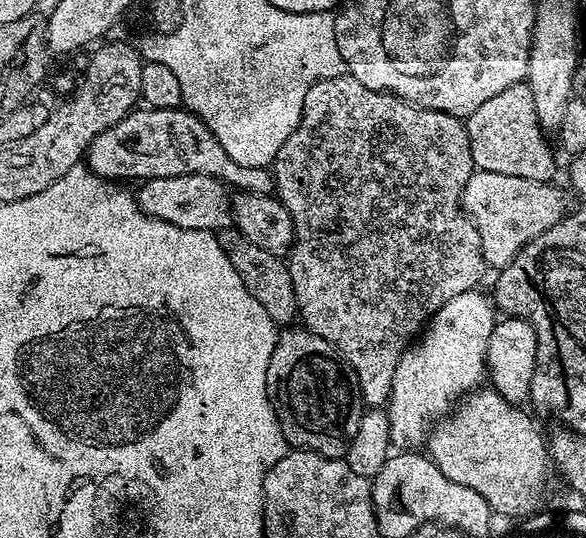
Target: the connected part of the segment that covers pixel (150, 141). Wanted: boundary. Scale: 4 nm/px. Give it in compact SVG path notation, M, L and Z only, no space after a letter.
M136 108L121 122L95 138L88 147L86 164L104 179L137 180L180 177L182 174L210 174L233 189L263 196L275 191L271 169L238 166L225 154L221 144L201 117L184 108Z

